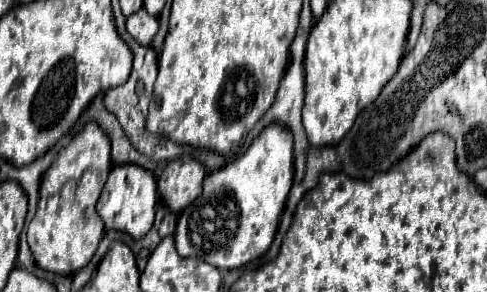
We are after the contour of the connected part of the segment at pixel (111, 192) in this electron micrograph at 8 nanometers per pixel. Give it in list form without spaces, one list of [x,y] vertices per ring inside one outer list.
[[[115,165],[101,191],[97,213],[105,223],[105,229],[117,229],[129,233],[133,239],[141,239],[153,225],[157,207],[157,181],[153,171],[139,169],[139,165]]]

